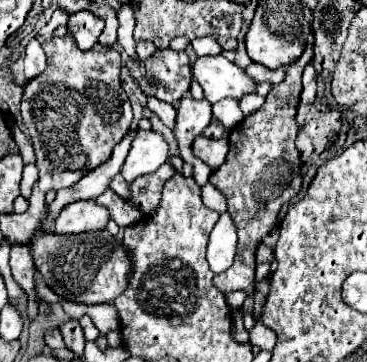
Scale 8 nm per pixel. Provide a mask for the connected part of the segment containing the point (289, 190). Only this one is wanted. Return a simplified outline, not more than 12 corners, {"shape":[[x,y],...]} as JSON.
{"shape":[[304,56],[230,132],[210,182],[238,228],[220,292],[254,292],[256,248],[302,188]]}

